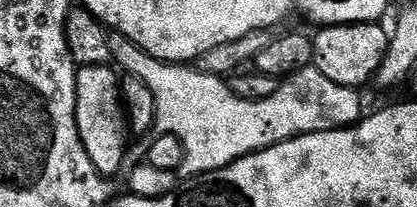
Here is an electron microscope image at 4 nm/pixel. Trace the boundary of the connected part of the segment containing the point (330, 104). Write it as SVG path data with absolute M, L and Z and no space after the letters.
M110 34L109 44L112 62L122 72L139 77L139 81L151 89L157 110L156 130L179 137L185 150L180 174L185 177L223 169L236 159L274 147L296 135L352 127L363 115L362 92L356 87L335 85L335 81L323 77L314 66L289 76L271 97L252 103L239 98L222 76L208 75L189 65L164 63L139 49L139 45L125 35Z

